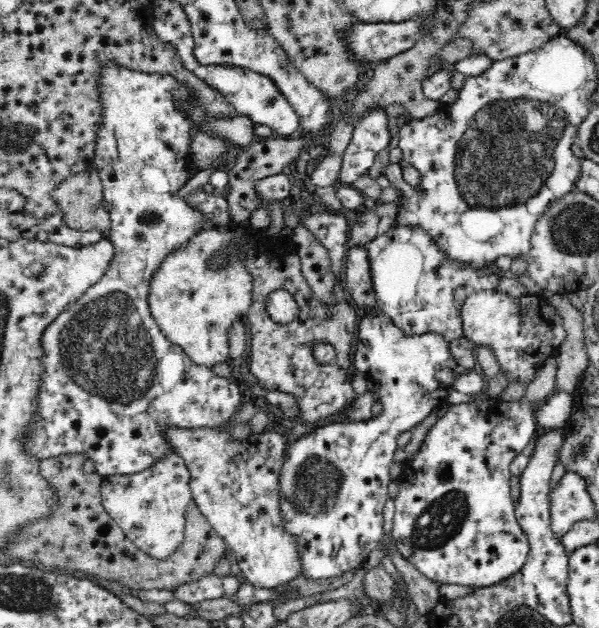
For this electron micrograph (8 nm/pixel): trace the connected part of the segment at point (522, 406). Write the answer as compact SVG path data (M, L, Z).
M527 394L520 400L512 400L510 402L501 401L498 398L489 398L473 403L452 405L451 409L442 418L439 418L438 422L432 427L418 452L404 465L398 479L399 492L394 498L395 513L391 533L394 544L398 548L399 556L402 556L403 560L406 560L411 567L416 568L418 572L429 580L434 580L438 584L460 584L486 588L498 584L499 581L508 579L524 568L527 558L531 554L531 544L529 537L517 521L515 515L516 507L510 497L510 494L512 494L510 492L511 464L516 454L525 451L535 438L534 434L537 425L535 420L536 406L536 402L533 402Z

